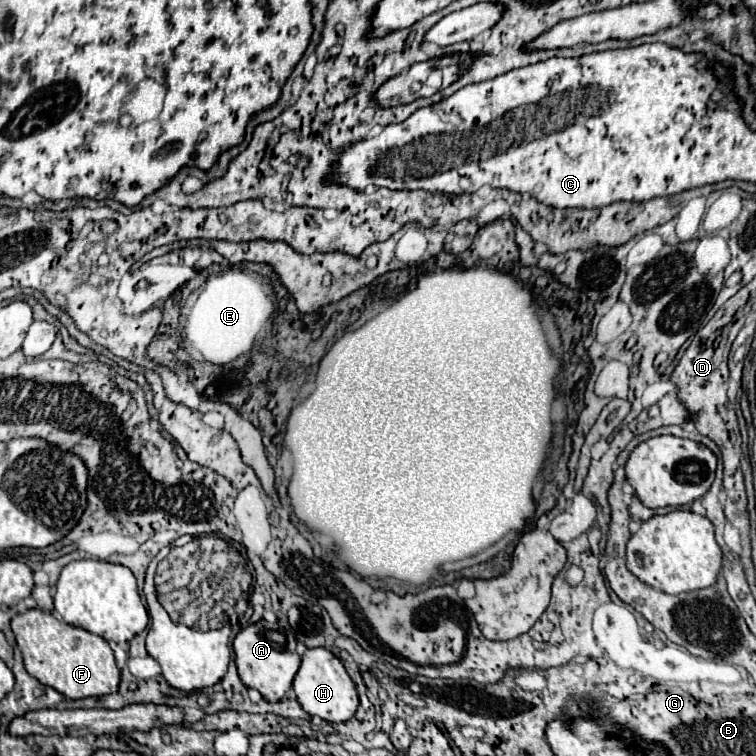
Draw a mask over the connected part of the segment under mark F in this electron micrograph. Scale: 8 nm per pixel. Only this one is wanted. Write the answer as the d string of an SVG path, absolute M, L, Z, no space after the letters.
M30 608L16 614L12 618L12 632L24 656L26 670L66 698L78 700L88 696L104 696L118 690L120 670L116 668L112 648L100 636L60 622L52 616L52 612L40 608Z

